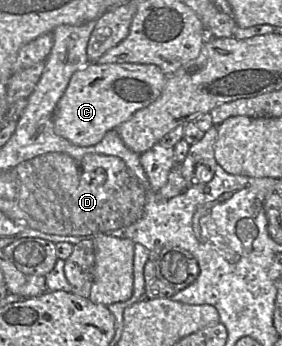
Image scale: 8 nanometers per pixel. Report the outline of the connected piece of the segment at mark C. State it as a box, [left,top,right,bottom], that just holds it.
[54,63,167,146]

